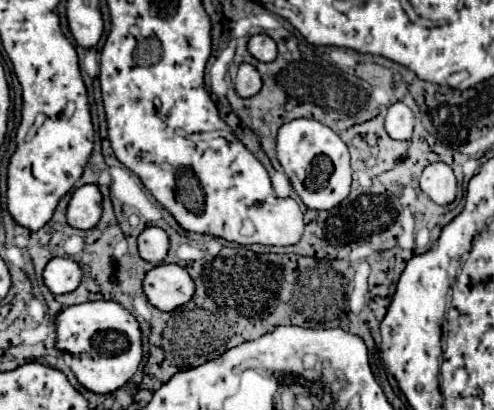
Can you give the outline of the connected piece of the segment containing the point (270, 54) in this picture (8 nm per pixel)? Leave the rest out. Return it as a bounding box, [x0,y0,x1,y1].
[248,34,276,62]

